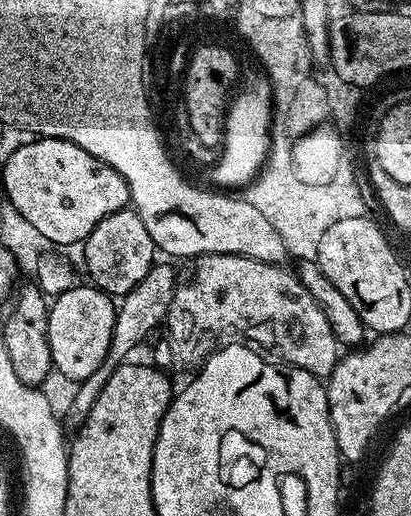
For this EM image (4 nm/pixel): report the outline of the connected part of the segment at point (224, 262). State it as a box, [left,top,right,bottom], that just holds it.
[165,255,341,377]

